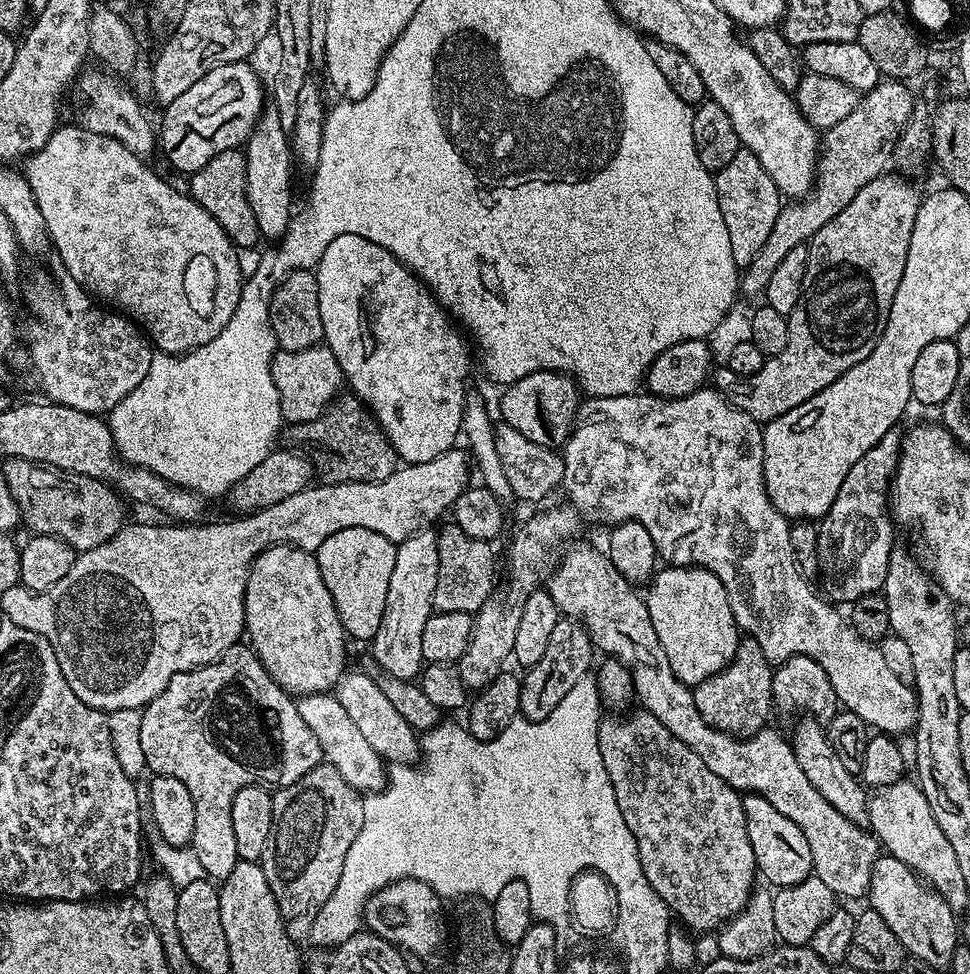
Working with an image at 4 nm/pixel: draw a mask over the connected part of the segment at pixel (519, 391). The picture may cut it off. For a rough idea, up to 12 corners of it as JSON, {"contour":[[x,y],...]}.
{"contour":[[562,372],[526,374],[500,396],[507,427],[555,449],[582,403]]}

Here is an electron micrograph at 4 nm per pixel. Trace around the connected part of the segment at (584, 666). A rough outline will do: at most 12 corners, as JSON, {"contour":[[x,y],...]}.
{"contour":[[561,618],[523,673],[519,715],[546,718],[593,671],[583,623]]}

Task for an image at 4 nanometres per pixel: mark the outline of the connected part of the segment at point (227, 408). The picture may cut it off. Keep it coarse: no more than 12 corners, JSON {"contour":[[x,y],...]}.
{"contour":[[272,325],[153,355],[106,423],[129,464],[231,492],[285,423]]}

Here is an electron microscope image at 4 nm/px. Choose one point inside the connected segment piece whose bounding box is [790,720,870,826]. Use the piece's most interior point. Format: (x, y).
(842, 788)

